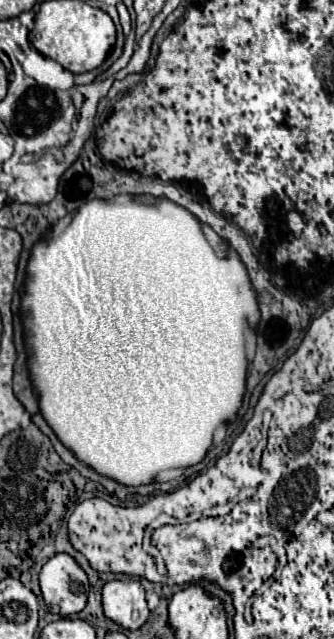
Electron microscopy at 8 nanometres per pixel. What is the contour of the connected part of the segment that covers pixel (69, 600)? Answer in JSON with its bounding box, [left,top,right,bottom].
[39,553,89,617]

